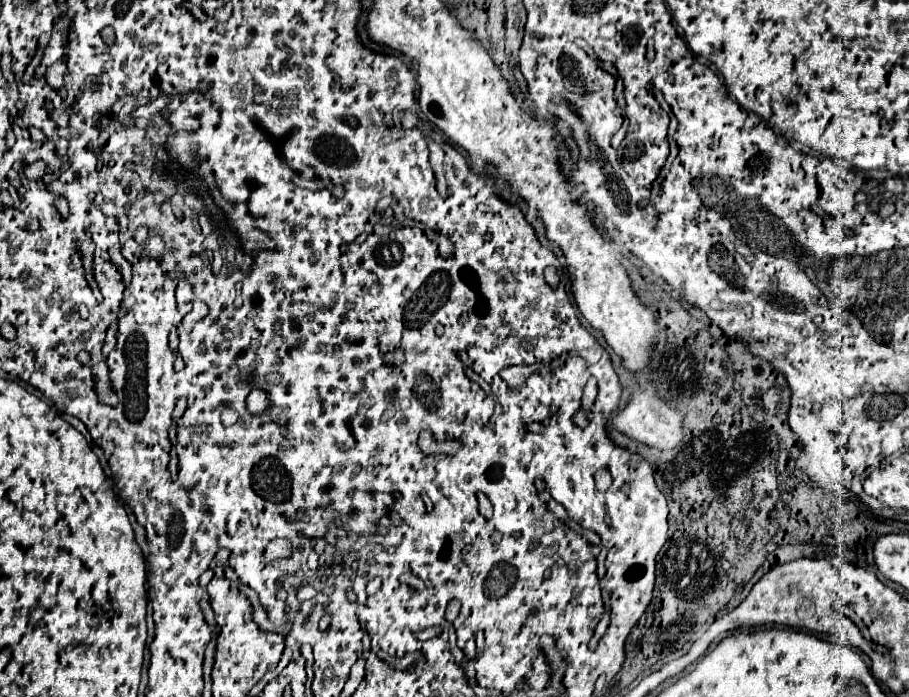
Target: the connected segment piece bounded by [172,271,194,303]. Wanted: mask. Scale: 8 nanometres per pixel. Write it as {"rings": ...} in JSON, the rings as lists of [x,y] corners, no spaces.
{"rings":[[[173,271],[172,274],[179,281],[178,288],[176,289],[176,301],[184,303],[193,302],[194,294],[191,285],[180,272]]]}

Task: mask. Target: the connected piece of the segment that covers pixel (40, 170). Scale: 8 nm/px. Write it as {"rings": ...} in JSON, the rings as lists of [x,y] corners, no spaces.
{"rings":[[[41,160],[35,161],[30,165],[24,165],[22,169],[29,181],[42,180],[46,184],[49,184],[54,179],[53,174],[46,172],[46,164]]]}

